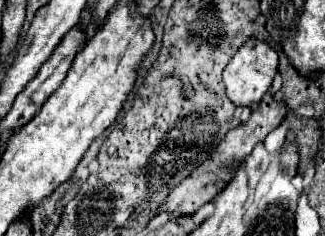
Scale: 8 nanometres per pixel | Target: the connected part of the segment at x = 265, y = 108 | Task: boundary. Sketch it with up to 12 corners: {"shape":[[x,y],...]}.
{"shape":[[273,92],[213,156],[167,194],[155,212],[195,214],[235,166],[281,124],[287,104]]}

